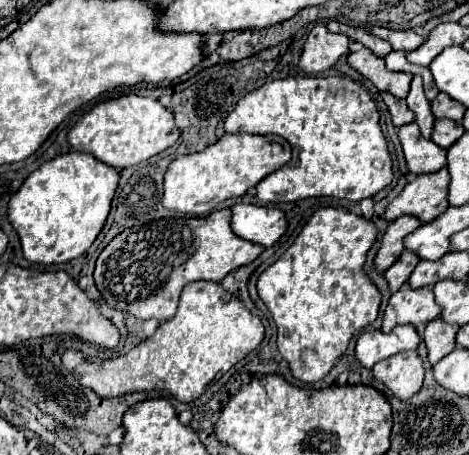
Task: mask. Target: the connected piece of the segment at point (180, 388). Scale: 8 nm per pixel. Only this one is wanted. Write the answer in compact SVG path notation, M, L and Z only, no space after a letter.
M192 282L182 290L176 316L162 322L150 338L134 346L128 354L112 360L92 360L78 350L66 350L62 354L62 364L70 374L74 374L80 380L82 386L92 388L100 398L116 398L132 392L154 390L154 392L168 392L178 402L192 402L206 390L208 382L218 372L228 372L236 362L246 358L262 342L262 338L264 338L264 326L260 318L252 316L238 298L234 298L216 282Z

